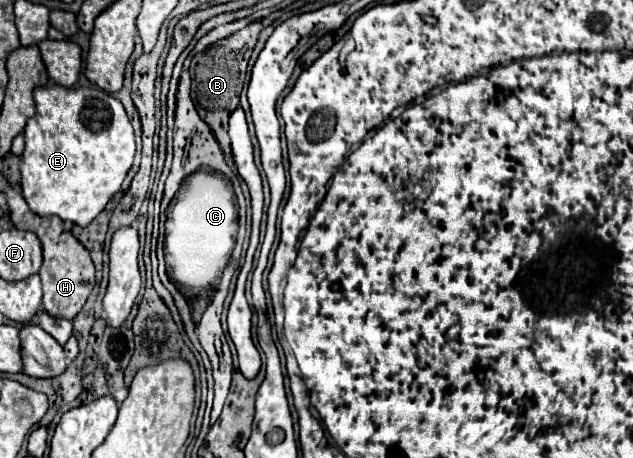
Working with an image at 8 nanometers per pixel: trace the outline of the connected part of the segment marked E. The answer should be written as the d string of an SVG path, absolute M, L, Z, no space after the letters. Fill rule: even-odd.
M53 84L53 86L37 86L35 88L35 104L37 104L37 112L27 120L25 124L25 130L23 130L23 136L25 136L25 150L23 150L23 158L21 158L21 192L23 192L23 198L25 202L29 204L29 208L39 214L39 216L59 216L61 220L69 220L73 224L79 224L79 226L87 226L105 206L107 202L113 198L113 194L121 188L121 182L125 180L129 168L133 166L133 156L135 156L135 134L133 134L133 126L127 118L127 112L123 108L123 104L111 96L109 92L97 88L97 86L91 86L87 90L81 90L81 88L65 88L65 86L59 86L59 84Z

